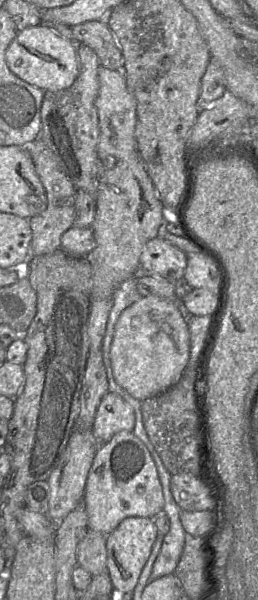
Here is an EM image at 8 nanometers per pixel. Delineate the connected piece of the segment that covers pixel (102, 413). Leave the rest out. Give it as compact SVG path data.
M109 391L99 404L93 425L99 444L107 443L121 431L133 432L134 425L133 408L119 394Z

